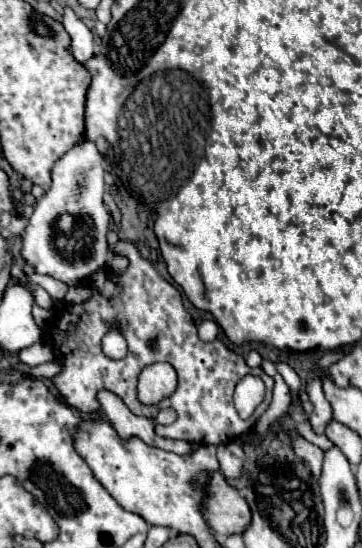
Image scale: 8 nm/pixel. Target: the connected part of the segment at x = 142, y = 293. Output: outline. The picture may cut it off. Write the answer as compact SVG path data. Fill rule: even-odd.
M120 240L118 244L110 246L110 250L130 260L126 274L116 276L108 268L102 268L100 272L96 272L96 276L90 276L86 284L92 288L92 298L82 304L68 306L66 312L58 320L52 320L46 328L46 334L54 346L56 360L64 364L64 370L52 380L62 398L70 406L86 414L94 414L100 410L96 392L106 388L118 394L128 404L128 408L140 416L156 418L158 410L174 408L178 414L176 422L172 422L170 426L156 424L156 434L164 438L180 438L186 442L218 446L228 440L236 440L240 434L252 432L260 416L270 406L274 380L264 374L262 368L248 368L244 358L224 346L222 340L202 342L188 310L182 304L180 292L170 282L166 282L148 260L138 254L134 244ZM114 328L118 328L128 342L128 354L122 360L104 356L100 346L104 334ZM150 338L156 338L156 348L148 346ZM154 362L170 362L176 368L178 388L160 404L144 406L136 402L138 368ZM248 374L262 378L262 382L266 384L266 396L256 412L248 420L242 420L234 408L232 394L236 384Z

